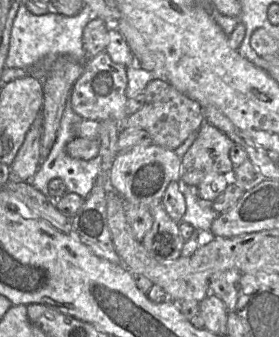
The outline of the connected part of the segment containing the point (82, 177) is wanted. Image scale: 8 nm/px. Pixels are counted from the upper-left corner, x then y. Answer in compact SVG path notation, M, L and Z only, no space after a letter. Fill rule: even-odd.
M68 99L60 121L57 138L52 150L48 157L40 163L37 172L30 181L37 190L47 196L55 203L55 205L58 198L53 198L50 196L48 190L48 184L52 179L62 179L66 185L66 191L76 193L85 199L89 195L96 178L102 172L102 160L100 156L97 155L90 160L75 159L70 157L66 151L67 144L76 138L75 125L82 120L83 118L74 112L70 99Z

